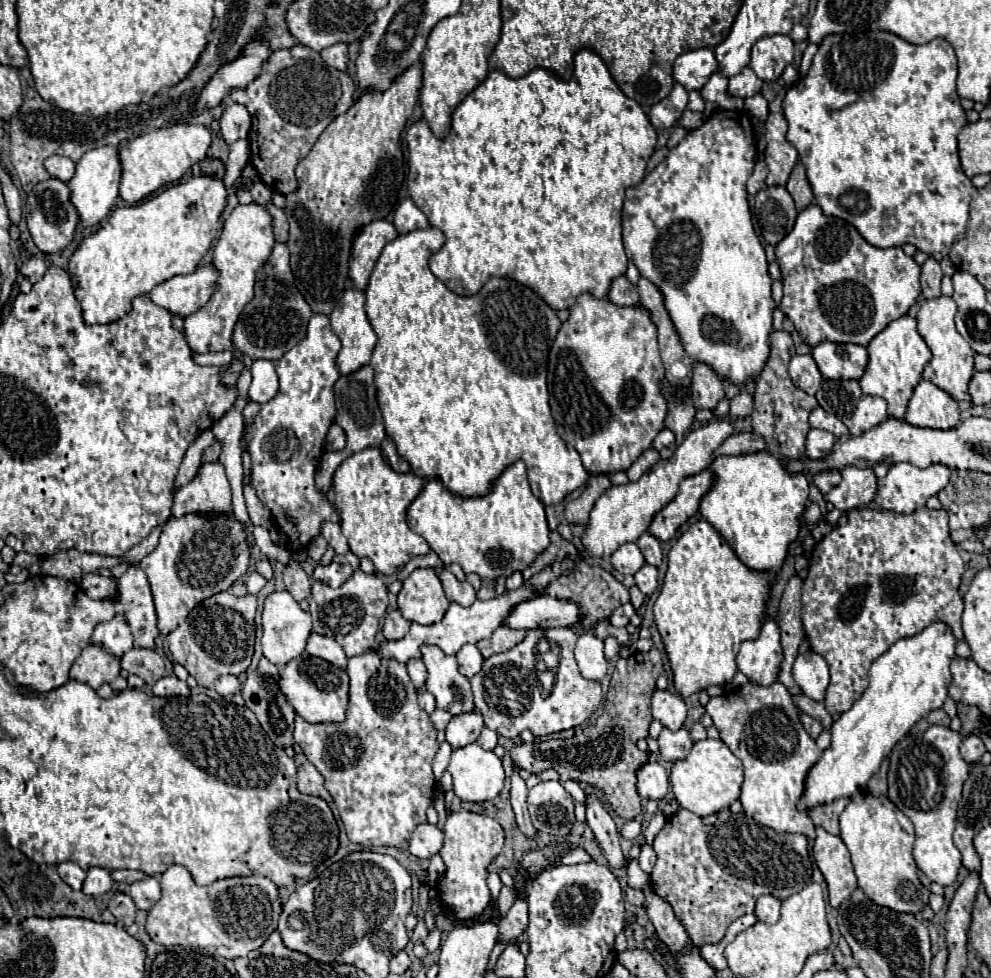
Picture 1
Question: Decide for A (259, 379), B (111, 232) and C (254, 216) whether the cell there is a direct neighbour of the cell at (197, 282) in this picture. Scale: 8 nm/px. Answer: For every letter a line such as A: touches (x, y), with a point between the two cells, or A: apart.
A: apart
B: touches (171, 277)
C: touches (210, 296)

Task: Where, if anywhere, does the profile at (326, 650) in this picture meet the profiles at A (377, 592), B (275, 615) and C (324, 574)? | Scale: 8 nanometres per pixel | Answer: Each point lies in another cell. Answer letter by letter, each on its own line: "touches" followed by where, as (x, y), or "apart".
A: touches (334, 641)
B: touches (306, 641)
C: apart

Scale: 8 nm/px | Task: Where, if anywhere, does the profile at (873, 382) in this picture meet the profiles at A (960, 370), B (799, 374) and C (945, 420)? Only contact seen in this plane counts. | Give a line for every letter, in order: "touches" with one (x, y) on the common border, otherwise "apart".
A: touches (926, 345)
B: apart
C: touches (910, 398)

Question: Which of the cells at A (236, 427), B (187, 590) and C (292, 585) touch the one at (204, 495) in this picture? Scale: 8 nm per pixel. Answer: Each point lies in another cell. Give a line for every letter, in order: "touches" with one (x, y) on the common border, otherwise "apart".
A: touches (229, 485)
B: touches (201, 516)
C: apart

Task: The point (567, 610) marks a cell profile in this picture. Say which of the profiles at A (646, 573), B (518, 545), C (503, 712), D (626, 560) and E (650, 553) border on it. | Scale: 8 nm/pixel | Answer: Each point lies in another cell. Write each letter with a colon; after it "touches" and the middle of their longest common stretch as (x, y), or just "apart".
A: apart
B: apart
C: touches (550, 627)
D: apart
E: apart

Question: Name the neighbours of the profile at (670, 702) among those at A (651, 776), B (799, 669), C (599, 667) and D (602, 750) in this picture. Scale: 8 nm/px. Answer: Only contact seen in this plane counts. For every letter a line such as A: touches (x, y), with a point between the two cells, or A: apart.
A: apart
B: apart
C: apart
D: touches (650, 704)

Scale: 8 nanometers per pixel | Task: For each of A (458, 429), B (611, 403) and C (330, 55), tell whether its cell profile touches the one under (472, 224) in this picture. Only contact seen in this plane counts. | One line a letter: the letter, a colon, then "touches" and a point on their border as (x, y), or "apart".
A: touches (485, 283)
B: touches (588, 293)
C: apart

